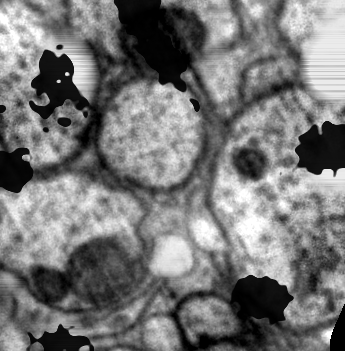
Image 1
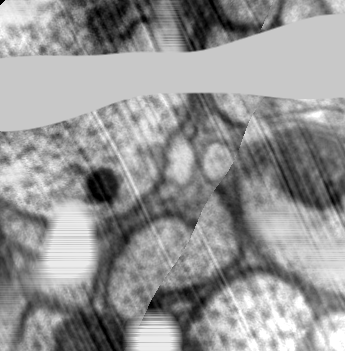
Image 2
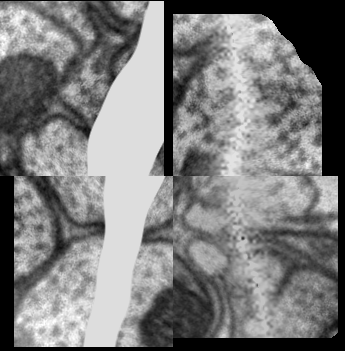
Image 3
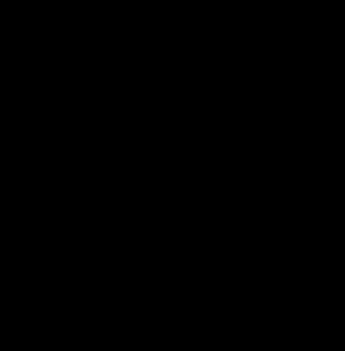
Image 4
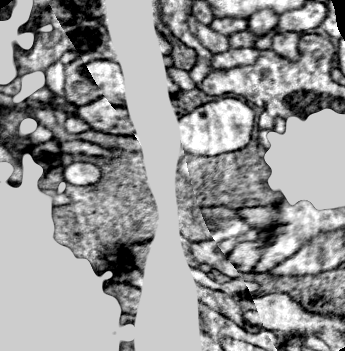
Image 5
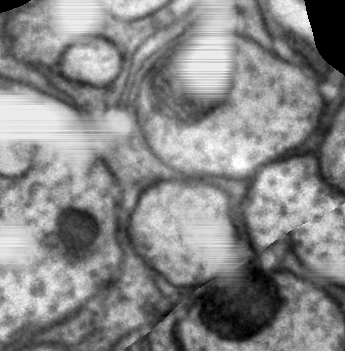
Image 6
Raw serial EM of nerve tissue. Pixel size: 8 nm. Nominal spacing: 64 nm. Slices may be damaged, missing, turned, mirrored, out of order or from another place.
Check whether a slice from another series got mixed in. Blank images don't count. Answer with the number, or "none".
5

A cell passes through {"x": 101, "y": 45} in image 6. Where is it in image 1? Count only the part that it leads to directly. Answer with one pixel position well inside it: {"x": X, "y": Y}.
{"x": 206, "y": 319}

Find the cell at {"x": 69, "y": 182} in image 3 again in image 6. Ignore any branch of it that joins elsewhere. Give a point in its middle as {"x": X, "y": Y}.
{"x": 185, "y": 232}

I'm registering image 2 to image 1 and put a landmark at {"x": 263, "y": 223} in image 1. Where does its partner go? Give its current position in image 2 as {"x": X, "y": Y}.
{"x": 130, "y": 130}

